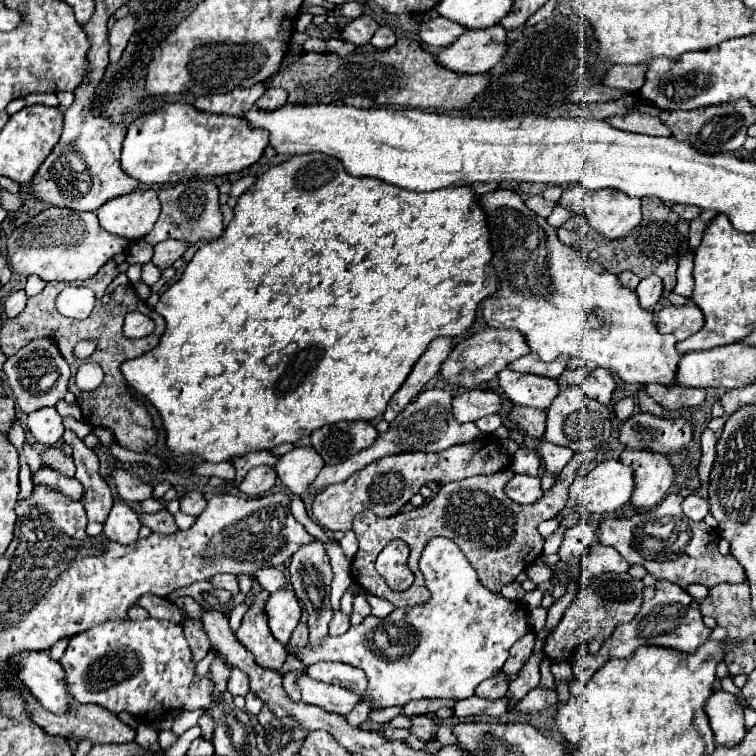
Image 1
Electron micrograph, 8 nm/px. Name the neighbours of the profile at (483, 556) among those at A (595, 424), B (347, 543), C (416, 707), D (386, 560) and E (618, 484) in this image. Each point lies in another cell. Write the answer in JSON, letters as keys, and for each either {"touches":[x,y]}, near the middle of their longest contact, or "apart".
{"A":{"touches":[586,450]},"B":{"touches":[357,543]},"C":"apart","D":{"touches":[408,566]},"E":{"touches":[569,488]}}

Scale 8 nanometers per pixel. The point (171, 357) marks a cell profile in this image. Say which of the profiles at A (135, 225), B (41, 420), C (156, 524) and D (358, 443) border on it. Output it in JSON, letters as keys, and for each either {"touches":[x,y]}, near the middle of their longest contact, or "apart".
{"A":"apart","B":"apart","C":"apart","D":{"touches":[339,421]}}

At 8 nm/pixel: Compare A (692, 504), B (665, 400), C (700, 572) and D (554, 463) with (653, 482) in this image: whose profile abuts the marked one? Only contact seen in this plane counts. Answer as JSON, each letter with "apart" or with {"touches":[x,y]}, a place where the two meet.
{"A":"apart","B":"apart","C":{"touches":[653,506]},"D":"apart"}

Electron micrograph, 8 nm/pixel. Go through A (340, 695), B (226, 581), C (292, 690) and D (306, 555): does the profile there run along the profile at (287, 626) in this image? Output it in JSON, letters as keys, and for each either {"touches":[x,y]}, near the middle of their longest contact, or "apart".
{"A":"apart","B":"apart","C":"apart","D":{"touches":[295,595]}}

